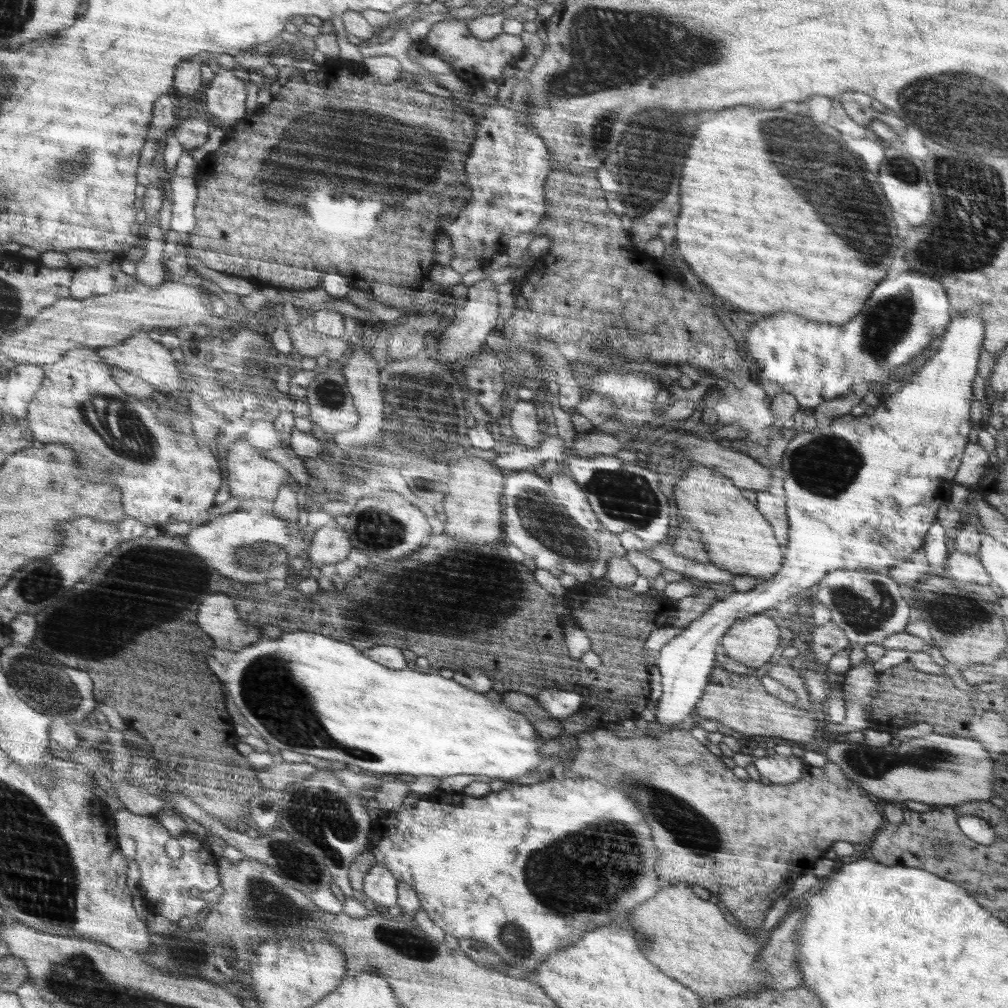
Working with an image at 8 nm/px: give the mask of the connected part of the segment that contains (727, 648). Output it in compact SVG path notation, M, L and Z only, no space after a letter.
M756 613L737 621L719 644L726 656L756 670L772 658L778 638L776 624L764 613Z

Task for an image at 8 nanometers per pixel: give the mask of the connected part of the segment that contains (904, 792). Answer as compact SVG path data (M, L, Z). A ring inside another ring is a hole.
M932 732L918 738L901 739L898 747L890 743L886 746L869 746L856 742L833 742L826 750L828 761L841 767L846 777L856 781L866 792L888 802L901 804L906 800L915 800L924 804L962 804L972 800L990 800L994 796L994 762L988 758L988 752L978 740L962 736L943 735Z

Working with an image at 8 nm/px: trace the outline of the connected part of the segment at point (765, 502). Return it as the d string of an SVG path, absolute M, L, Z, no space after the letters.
M755 491L757 494L756 506L770 518L770 524L776 532L778 543L786 546L789 543L788 502L785 497L775 496L769 491Z

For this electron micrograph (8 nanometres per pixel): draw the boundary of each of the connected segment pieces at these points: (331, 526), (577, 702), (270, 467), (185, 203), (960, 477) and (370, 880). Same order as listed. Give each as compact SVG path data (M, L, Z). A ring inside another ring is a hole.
M332 518L313 534L309 544L309 560L320 570L324 565L336 565L344 561L351 549L346 530Z
M554 684L550 690L544 690L538 694L538 703L559 720L572 716L584 704L582 693L575 690L562 690L558 684Z
M240 438L236 442L236 446L232 448L230 452L230 458L228 458L227 465L227 475L229 480L229 486L231 487L231 493L234 498L238 498L244 501L246 505L252 506L257 505L261 501L272 502L277 494L278 490L286 484L290 484L290 488L294 492L298 492L298 482L294 482L294 478L274 460L262 456L248 440Z
M176 176L172 179L172 189L174 191L172 196L175 199L172 228L188 236L198 226L196 212L199 204L199 187L197 178Z
M979 443L968 444L953 483L966 485L970 491L976 491L979 478L991 463L988 452Z
M372 866L365 874L363 892L380 906L397 905L398 880L385 866Z

